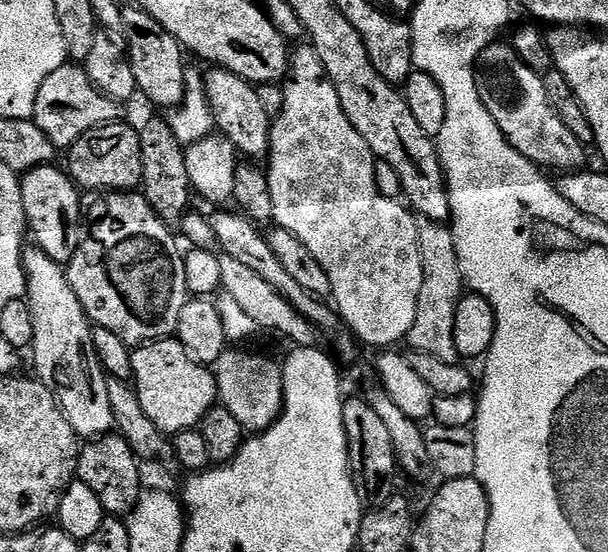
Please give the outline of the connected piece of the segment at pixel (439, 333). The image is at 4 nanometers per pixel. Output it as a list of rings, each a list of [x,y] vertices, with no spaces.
[[[432,224],[421,233],[422,256],[424,257],[424,279],[422,296],[418,300],[418,312],[414,316],[414,328],[410,328],[406,342],[413,346],[413,351],[432,353],[443,362],[455,362],[458,355],[454,344],[454,316],[458,304],[466,290],[464,273],[458,264],[458,252],[454,244],[451,229],[444,224]]]

